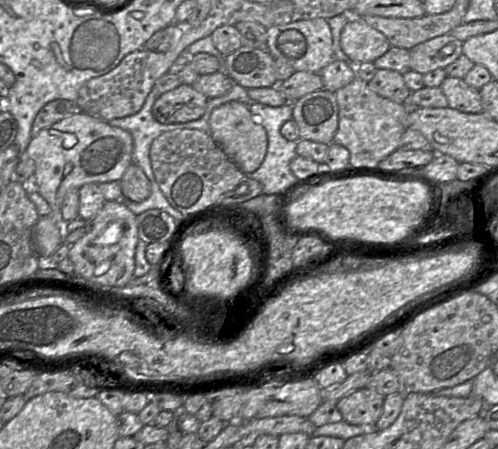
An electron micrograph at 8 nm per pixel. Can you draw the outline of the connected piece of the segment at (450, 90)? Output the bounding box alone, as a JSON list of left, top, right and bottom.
[440,77,482,113]

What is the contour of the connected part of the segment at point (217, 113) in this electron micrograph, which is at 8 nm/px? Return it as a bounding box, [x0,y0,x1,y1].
[209,101,268,174]

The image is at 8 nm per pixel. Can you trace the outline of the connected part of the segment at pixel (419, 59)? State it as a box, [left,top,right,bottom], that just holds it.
[409,34,462,75]

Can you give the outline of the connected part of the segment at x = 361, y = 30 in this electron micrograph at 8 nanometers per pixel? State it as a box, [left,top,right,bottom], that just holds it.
[340,17,391,63]

